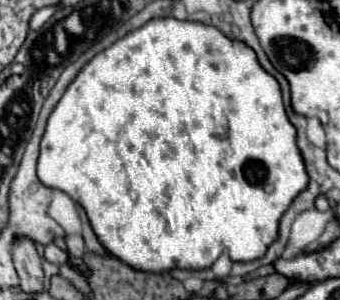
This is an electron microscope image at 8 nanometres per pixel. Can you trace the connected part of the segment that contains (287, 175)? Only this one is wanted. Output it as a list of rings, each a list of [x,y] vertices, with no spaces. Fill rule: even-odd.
[[[174,17],[150,19],[140,29],[130,31],[126,37],[92,57],[80,69],[48,117],[46,131],[40,141],[38,179],[46,187],[62,189],[84,207],[90,227],[110,255],[118,257],[132,269],[146,273],[162,273],[170,269],[208,269],[220,255],[228,255],[232,261],[254,261],[262,257],[274,237],[278,237],[278,225],[284,211],[290,207],[290,201],[306,189],[308,181],[306,167],[302,165],[302,157],[298,153],[294,125],[290,125],[284,111],[280,85],[260,67],[256,53],[244,43],[228,39],[212,25],[180,21]]]

